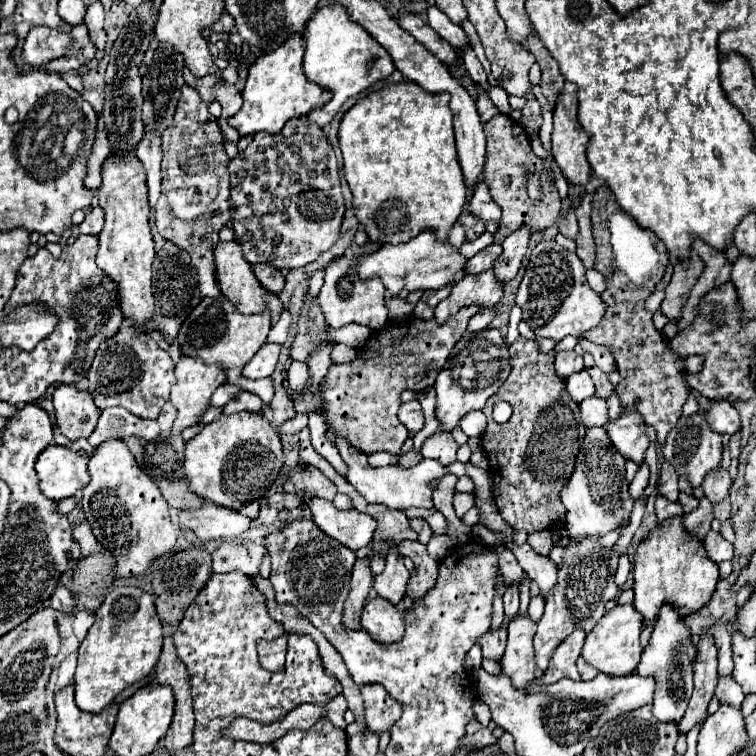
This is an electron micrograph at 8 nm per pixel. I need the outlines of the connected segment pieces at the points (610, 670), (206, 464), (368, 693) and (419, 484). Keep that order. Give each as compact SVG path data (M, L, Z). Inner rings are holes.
M617 604L613 610L609 610L595 628L587 634L583 644L583 658L587 664L595 666L599 672L609 676L627 676L631 674L641 658L641 642L639 634L643 628L643 616L633 608L633 604Z
M237 412L231 416L221 414L217 420L203 426L203 430L185 446L185 478L189 480L189 490L203 500L233 510L241 510L241 506L265 498L267 492L273 488L283 462L285 456L277 430L257 412Z
M363 684L359 688L365 702L367 728L377 734L381 734L383 730L391 730L395 720L401 716L401 704L393 700L389 692L379 684Z
M327 428L325 438L339 450L343 462L347 464L349 472L347 472L347 482L353 484L353 488L371 504L385 504L389 508L395 510L405 510L405 508L413 508L413 506L423 506L423 508L433 508L433 500L431 500L431 488L429 488L429 480L433 478L443 478L447 472L453 472L457 476L465 474L465 466L461 462L453 462L451 466L443 466L437 460L423 460L413 468L401 468L401 466L385 466L385 468L371 468L367 466L367 456L363 452L357 452L347 440L341 440L341 436L337 436L337 432L333 432L331 428Z

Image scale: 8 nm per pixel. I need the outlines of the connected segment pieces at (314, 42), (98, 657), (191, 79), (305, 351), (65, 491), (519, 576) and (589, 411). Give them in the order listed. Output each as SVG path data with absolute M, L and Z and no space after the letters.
M339 4L323 6L313 14L313 18L305 26L305 40L307 50L303 58L303 68L307 78L331 90L333 94L333 98L323 108L309 112L309 120L319 126L329 124L347 98L367 90L371 84L387 78L395 70L393 60L385 52L385 48L381 48L373 40L373 36L369 36L369 32L365 32L357 22L349 20L349 12L345 12L345 8L341 8Z
M119 586L119 588L111 590L105 596L101 608L95 612L95 624L91 626L89 634L85 636L85 640L79 646L79 666L75 672L75 702L77 702L77 706L85 712L101 712L127 686L131 686L133 682L139 682L151 674L151 670L155 668L155 664L159 660L161 646L163 646L161 622L155 612L153 598L135 586Z
M185 68L185 72L183 72L183 76L185 76L185 82L191 86L191 88L195 88L199 94L201 94L201 98L207 102L207 104L211 104L215 98L213 98L213 94L211 94L211 88L217 84L217 80L219 80L219 76L221 74L213 74L213 76L205 76L205 78L197 78L197 76L193 76L187 68Z
M305 296L303 308L299 314L299 322L297 322L297 334L291 344L289 356L293 360L305 362L309 358L309 354L317 348L317 344L329 342L323 332L323 326L325 326L325 316L321 312L321 306L317 304L317 298Z
M55 444L47 446L35 464L41 492L55 502L73 496L89 482L87 462L89 454L83 450L73 452Z
M495 544L493 548L497 548L499 554L499 568L505 576L505 586L513 586L513 584L521 584L525 578L523 568L519 568L519 562L515 560L513 552L509 552L509 548L505 548L503 544Z
M589 396L585 398L581 404L581 416L583 416L583 424L587 428L593 428L593 426L605 426L609 416L607 416L607 402L605 398L599 398L599 396Z

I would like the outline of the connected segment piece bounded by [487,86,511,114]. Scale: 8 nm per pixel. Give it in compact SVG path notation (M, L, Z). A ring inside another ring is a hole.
M495 86L495 88L491 88L487 94L489 94L489 98L497 104L497 108L501 110L501 114L509 114L509 112L511 112L511 106L509 106L509 102L507 102L507 92L505 92L503 88Z

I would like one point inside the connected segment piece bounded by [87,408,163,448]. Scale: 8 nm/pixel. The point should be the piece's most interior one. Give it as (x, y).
(114, 423)

